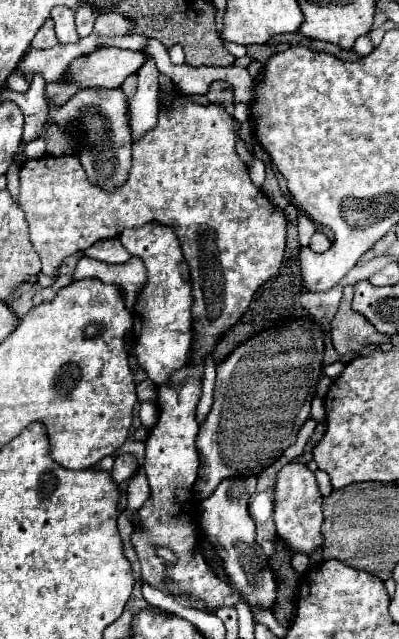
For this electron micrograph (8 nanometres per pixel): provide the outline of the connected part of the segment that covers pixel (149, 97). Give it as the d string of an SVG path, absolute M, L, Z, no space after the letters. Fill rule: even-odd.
M147 59L137 75L137 93L129 101L131 137L135 143L155 127L159 115L159 71L155 67L155 61Z

